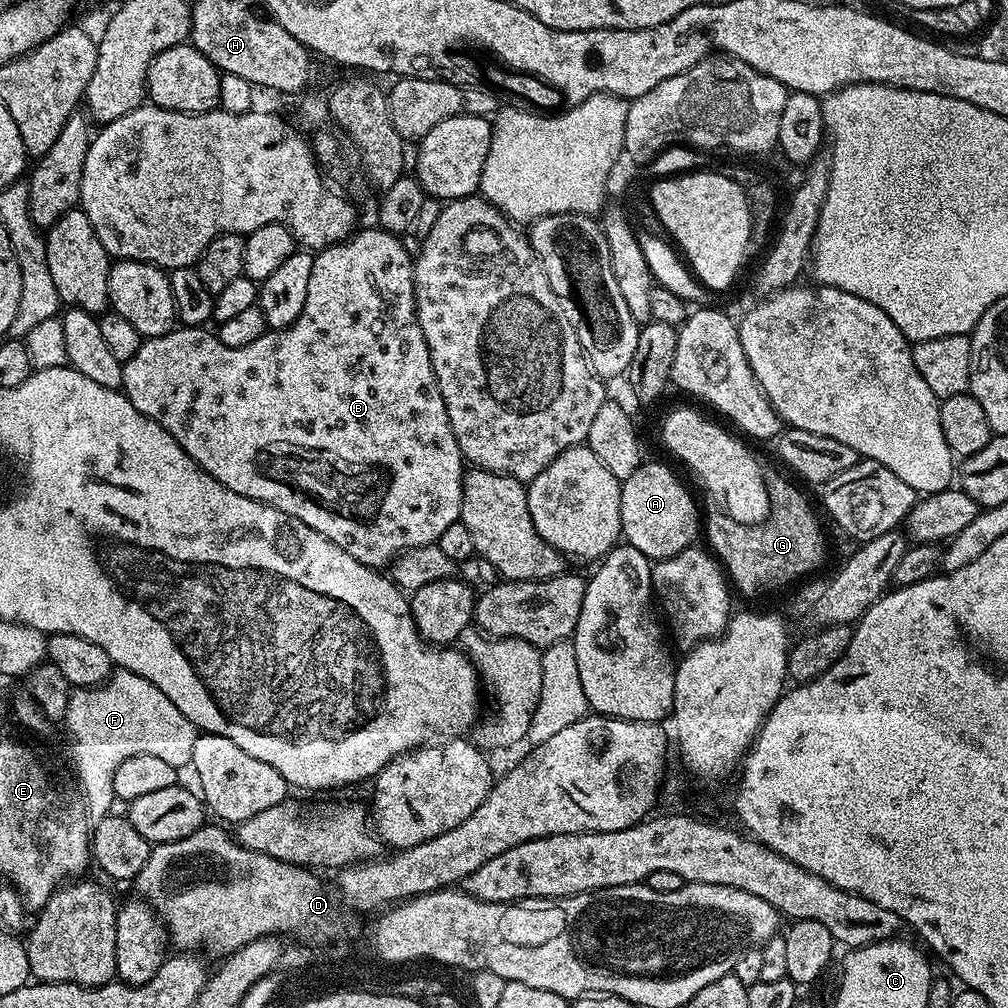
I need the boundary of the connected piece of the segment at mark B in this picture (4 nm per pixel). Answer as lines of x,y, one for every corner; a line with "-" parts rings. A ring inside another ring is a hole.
379,226
368,228
365,232
355,234
341,240
337,244
329,244
313,255
310,270
310,286
306,286
306,302
302,306
302,314
298,314
291,328
268,330
250,346
231,348
220,341
219,335
212,336
207,327
185,328
173,327
163,336
150,336
141,343
132,357
123,361
124,381
122,391
128,401
144,416
148,416
202,470
206,470
222,486
234,490
234,494
242,494
251,500
274,506
287,516
298,518
306,526
315,528
323,536
336,541
346,554
353,556
368,568
383,569
383,564
391,565
409,548
424,548
427,544
435,544
448,526
460,520
460,507
464,494
464,478
466,461
460,452
458,438
450,426
450,418
446,414
446,402
439,390
434,374
434,366
430,362
430,350
422,330
420,319
416,314
416,277
414,275
414,256
404,249
399,235
386,232
-
336,516
344,519
344,528
336,528
-
356,520
360,524
372,524
372,528
356,528

